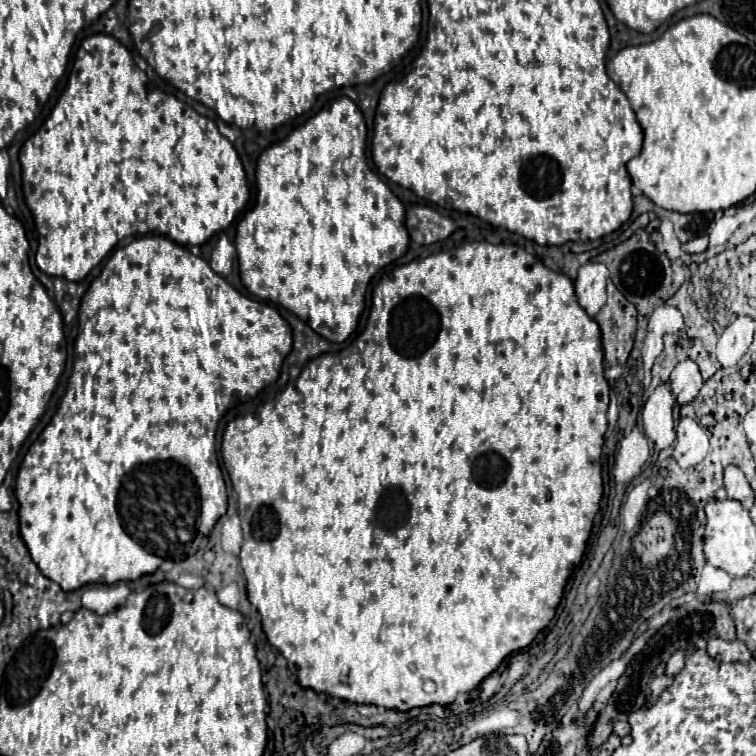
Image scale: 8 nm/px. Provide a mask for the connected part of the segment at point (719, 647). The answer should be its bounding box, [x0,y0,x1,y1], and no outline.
[706,637,752,661]

